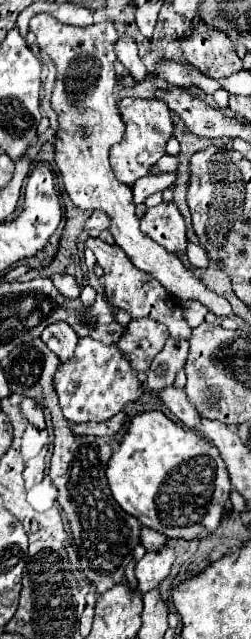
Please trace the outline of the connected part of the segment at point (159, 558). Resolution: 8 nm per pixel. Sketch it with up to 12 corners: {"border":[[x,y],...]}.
{"border":[[174,549],[146,551],[134,573],[138,591],[162,583],[174,563]]}

